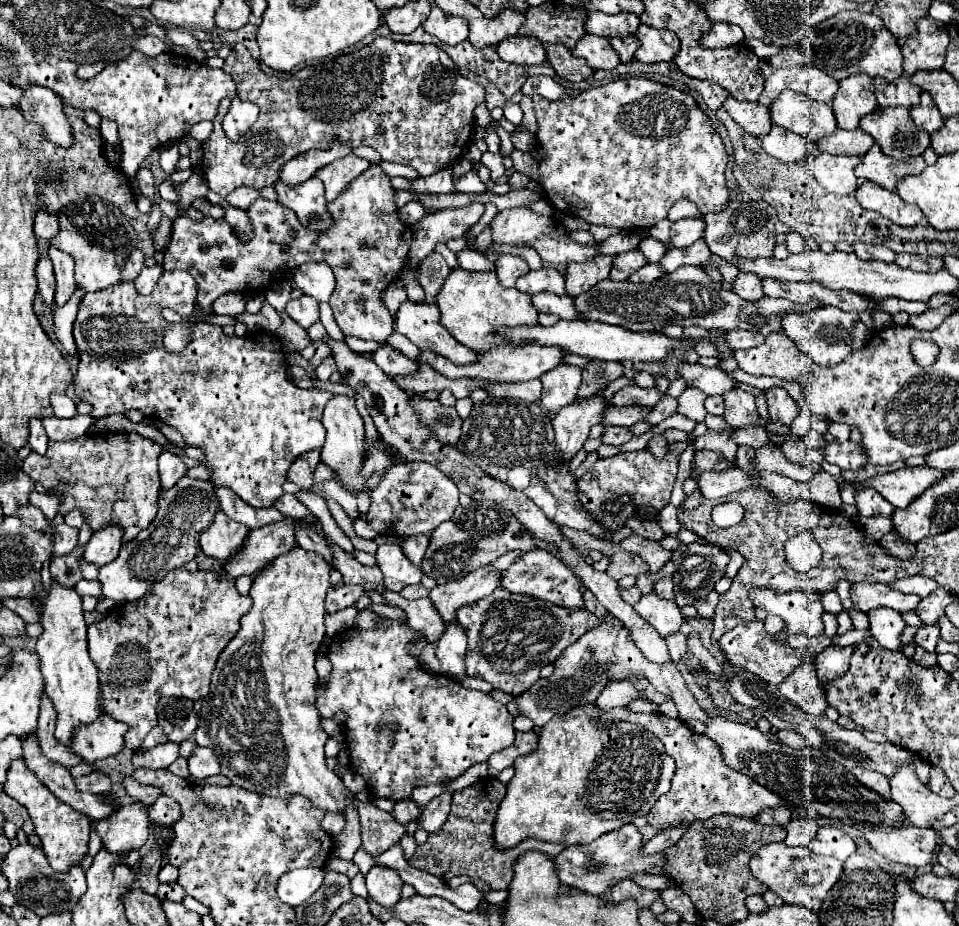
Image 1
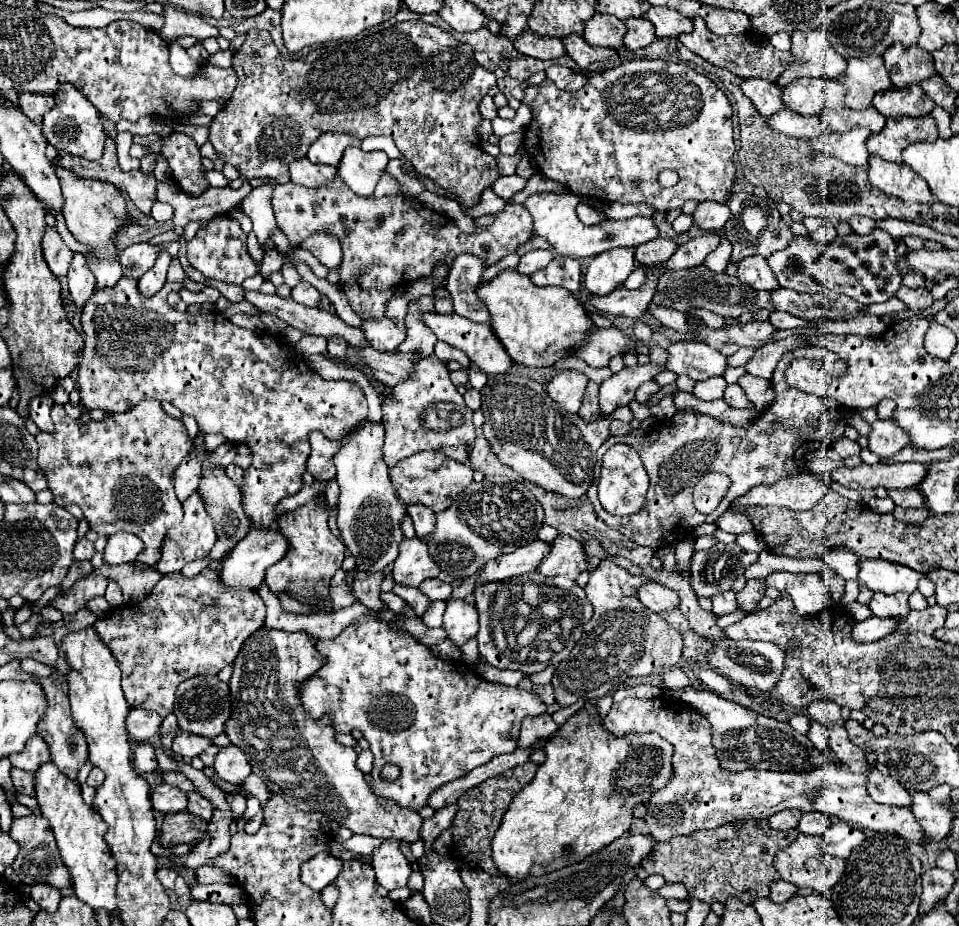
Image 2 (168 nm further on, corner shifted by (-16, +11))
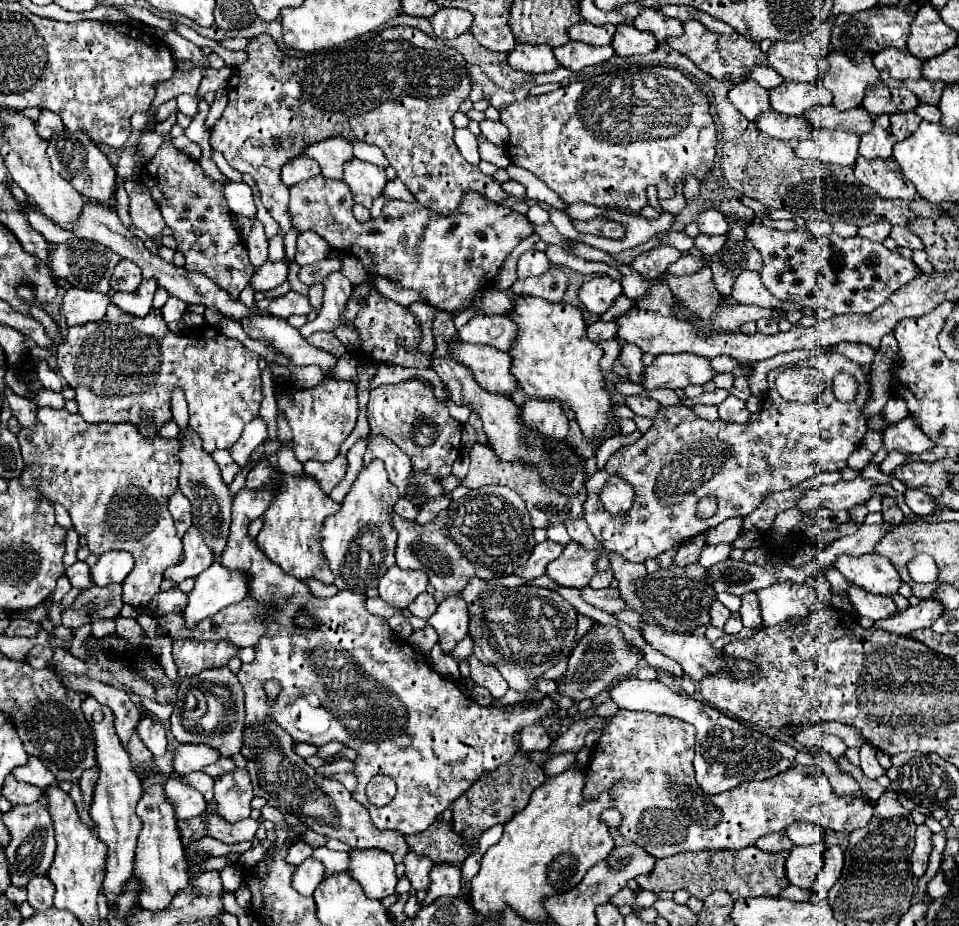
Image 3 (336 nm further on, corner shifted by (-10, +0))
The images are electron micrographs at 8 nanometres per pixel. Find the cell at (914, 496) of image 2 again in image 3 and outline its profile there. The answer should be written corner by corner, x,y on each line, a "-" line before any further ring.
908,490
904,494
904,500
906,500
908,508
914,514
918,514
918,516
928,516
928,514
932,514
938,508
938,504
934,502
934,498
930,498
928,494
924,494
922,490

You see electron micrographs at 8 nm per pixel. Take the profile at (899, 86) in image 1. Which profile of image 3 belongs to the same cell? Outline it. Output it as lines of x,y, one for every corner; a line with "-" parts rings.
898,48
880,50
874,56
874,66
880,72
882,82
886,82
888,78
896,78
896,80
914,78
914,80
918,80
922,76
922,72
920,72
922,60
914,58
906,48
902,48
902,50
898,50

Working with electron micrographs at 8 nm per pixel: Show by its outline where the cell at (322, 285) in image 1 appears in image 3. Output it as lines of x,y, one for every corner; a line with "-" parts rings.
306,230
296,240
294,260
298,266
308,266
308,264
314,264
318,260
324,260
328,252
330,252
330,246
322,240
322,236
314,234
312,230

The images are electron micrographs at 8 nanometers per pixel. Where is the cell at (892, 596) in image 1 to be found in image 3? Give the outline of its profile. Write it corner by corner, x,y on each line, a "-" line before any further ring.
862,554
862,556
838,556
834,562
834,568
844,574
848,582
854,582
856,586
862,586
864,590
870,590
872,594
894,594
902,580
898,578
898,572
884,556
874,554

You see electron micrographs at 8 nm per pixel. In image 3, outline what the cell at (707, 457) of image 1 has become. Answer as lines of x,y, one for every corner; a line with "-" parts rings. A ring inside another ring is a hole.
822,354
814,356
806,362
810,368
818,368
826,374
826,382
818,398
810,404
800,404
800,402
788,402
782,396
778,396
775,388
775,379
782,368
770,370
768,372
768,392
762,402
762,410
752,414
748,422
744,424
734,424
734,422
724,422
724,420
702,420
694,414
692,408
688,406
678,406
678,408
662,408
658,412
658,418
654,420
652,428
632,446
622,448
622,454
610,456
608,464
604,470
596,472
588,482
586,482
586,500
584,500
584,519
592,530
594,538
598,540
600,548
598,550
586,550
576,542
570,542
560,558
550,562
546,568
546,574
558,582
560,586
570,586
570,588
582,588
588,586
592,576
596,574
596,558
600,554
620,554
628,558
630,562
644,562
646,558
658,558
662,552
680,546
686,538
692,538
694,534
706,532
708,528
718,526
726,518
732,516
748,516
762,504
762,496
766,492
778,492
778,490
788,490
796,486
798,482
818,474
818,472
836,472
846,468
848,456
862,444
862,438
868,430
868,416
864,414
866,400
870,398
870,380
866,374
860,370
860,366
842,356
842,354
-
840,370
852,374
858,380
860,394
856,396
854,402
838,402
834,392
832,392
832,376
836,376
-
612,474
618,474
624,478
636,492
634,504
628,512
624,514
610,514
604,510
600,502
600,492
604,484
610,480
-
714,496
718,502
718,510
712,518
700,520
696,516
696,504
706,498

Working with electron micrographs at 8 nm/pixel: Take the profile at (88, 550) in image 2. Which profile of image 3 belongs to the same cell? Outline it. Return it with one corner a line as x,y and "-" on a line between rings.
76,562
74,566
70,566
66,570
66,576
70,580
70,584
78,590
86,590
92,586
92,578
90,578
90,568
86,562

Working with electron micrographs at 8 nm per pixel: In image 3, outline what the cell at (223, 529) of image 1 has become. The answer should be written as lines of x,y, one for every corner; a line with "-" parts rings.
188,426
184,432
180,430
178,436
182,448
180,448
180,492
190,500
192,504
192,520
194,526
202,532
206,544
212,548
214,554
220,554
226,548
226,538
230,532
230,510
232,510
232,498
228,494
228,486
222,482
220,468
212,460
210,454
202,450
202,442
198,434

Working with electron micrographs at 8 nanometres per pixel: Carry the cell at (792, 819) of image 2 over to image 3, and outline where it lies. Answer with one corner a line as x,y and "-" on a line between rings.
770,834
766,838
760,838
756,842
756,846
762,850
762,852
768,852
768,854
776,854
776,852
784,852
784,850
790,850
794,844
790,842
790,838
786,838
786,834

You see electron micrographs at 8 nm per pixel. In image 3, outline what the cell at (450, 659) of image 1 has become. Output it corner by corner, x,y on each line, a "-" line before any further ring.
450,594
446,596
440,604
436,614
428,620
430,626
440,636
440,650
444,654
450,654
452,648
468,634
468,610
466,602
462,602
460,594

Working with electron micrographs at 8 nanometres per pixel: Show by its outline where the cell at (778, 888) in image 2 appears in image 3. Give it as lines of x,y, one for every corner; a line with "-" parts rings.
788,886
780,896
788,898
788,900
808,900
810,892
804,888
798,888
798,886

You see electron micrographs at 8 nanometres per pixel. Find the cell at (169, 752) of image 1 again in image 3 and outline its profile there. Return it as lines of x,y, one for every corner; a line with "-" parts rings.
180,744
174,752
174,772
186,776
190,772
198,772
208,764
214,764
220,758
218,750
204,744

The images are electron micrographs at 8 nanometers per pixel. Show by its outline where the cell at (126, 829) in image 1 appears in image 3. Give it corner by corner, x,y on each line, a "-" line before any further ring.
170,776
164,788
166,788
166,794
170,796
170,802
176,808
178,820
194,818
204,812
204,808
206,808
204,796
196,788
188,786
180,776

